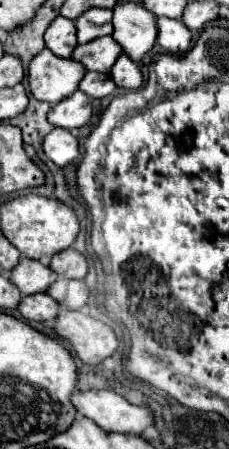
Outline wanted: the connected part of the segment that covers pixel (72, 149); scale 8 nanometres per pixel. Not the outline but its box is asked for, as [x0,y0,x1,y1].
[42,128,78,168]

